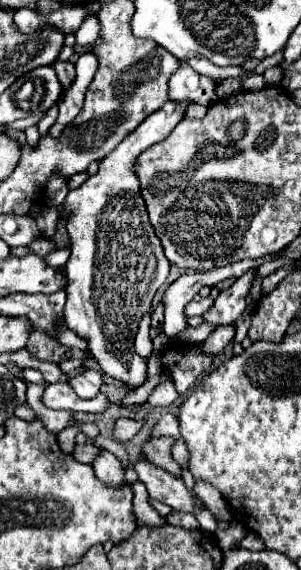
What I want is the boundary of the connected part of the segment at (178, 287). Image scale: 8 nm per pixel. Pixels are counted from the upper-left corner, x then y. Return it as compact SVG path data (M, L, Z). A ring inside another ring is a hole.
M285 249L277 251L277 253L269 253L263 255L259 259L243 259L243 261L235 261L229 263L225 267L217 267L211 271L189 271L185 275L181 275L175 283L171 283L165 291L163 303L165 303L165 333L169 337L175 337L177 333L181 333L183 329L187 329L187 317L183 317L183 311L187 307L187 303L201 291L201 287L215 287L219 281L227 279L227 277L239 277L249 269L261 267L267 261L273 261L277 255L283 255Z

